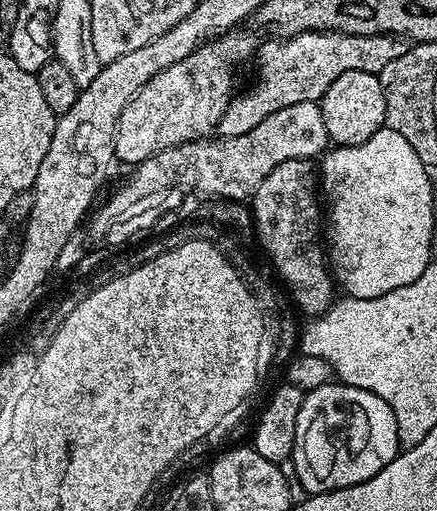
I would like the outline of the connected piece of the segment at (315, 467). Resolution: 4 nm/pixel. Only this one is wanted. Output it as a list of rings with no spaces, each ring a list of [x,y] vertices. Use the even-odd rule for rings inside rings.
[[[331,381],[303,394],[300,414],[296,417],[292,456],[294,475],[303,492],[319,495],[360,485],[376,477],[384,465],[395,459],[399,450],[396,417],[388,401],[376,397],[376,393]]]

